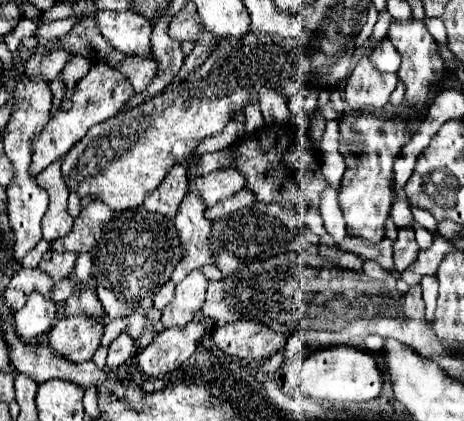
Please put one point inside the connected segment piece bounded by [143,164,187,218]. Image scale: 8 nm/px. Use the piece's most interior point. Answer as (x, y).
(166, 199)

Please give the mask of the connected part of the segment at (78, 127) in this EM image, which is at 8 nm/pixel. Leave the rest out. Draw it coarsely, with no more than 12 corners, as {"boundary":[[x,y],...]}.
{"boundary":[[107,64],[79,80],[71,110],[33,140],[33,172],[115,116],[133,86]]}

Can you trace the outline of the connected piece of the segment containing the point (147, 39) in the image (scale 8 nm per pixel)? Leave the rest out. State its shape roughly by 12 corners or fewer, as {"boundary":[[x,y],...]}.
{"boundary":[[133,10],[97,12],[113,48],[149,58],[153,22]]}

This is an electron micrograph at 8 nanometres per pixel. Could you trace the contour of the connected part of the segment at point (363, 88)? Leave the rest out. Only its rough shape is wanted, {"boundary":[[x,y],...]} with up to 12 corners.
{"boundary":[[361,56],[345,86],[349,110],[377,112],[397,76]]}

